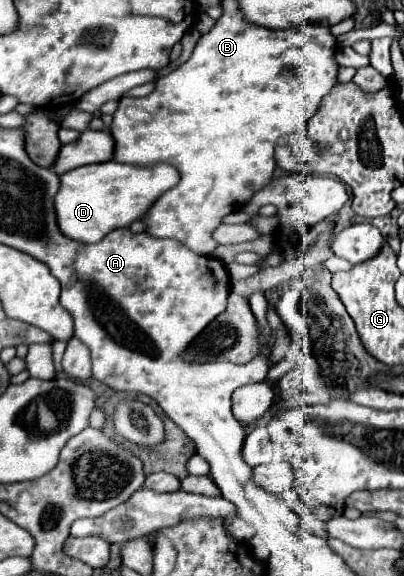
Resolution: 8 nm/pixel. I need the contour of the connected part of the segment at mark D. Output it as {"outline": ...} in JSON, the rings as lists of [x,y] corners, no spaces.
{"outline":[[[117,161],[83,165],[61,175],[61,189],[55,197],[57,223],[69,239],[81,243],[97,243],[109,231],[129,227],[141,219],[149,207],[171,187],[179,183],[179,171],[169,163],[153,167],[133,167]]]}

